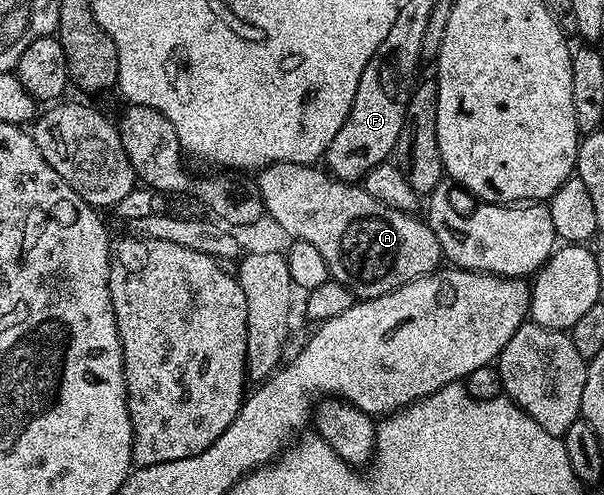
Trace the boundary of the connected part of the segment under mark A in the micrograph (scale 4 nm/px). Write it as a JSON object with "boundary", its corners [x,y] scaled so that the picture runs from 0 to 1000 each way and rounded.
{"boundary":[[[497,329],[442,333],[424,358],[434,420],[470,459],[480,481],[517,491],[517,499],[530,507],[536,531],[543,531],[548,562],[561,568],[588,602],[608,608],[642,596],[642,588],[656,588],[656,580],[669,580],[669,572],[717,552],[733,533],[728,491],[697,436],[656,426],[616,402],[616,394],[609,394],[598,372],[563,366],[545,347],[528,341],[520,333]]]}

